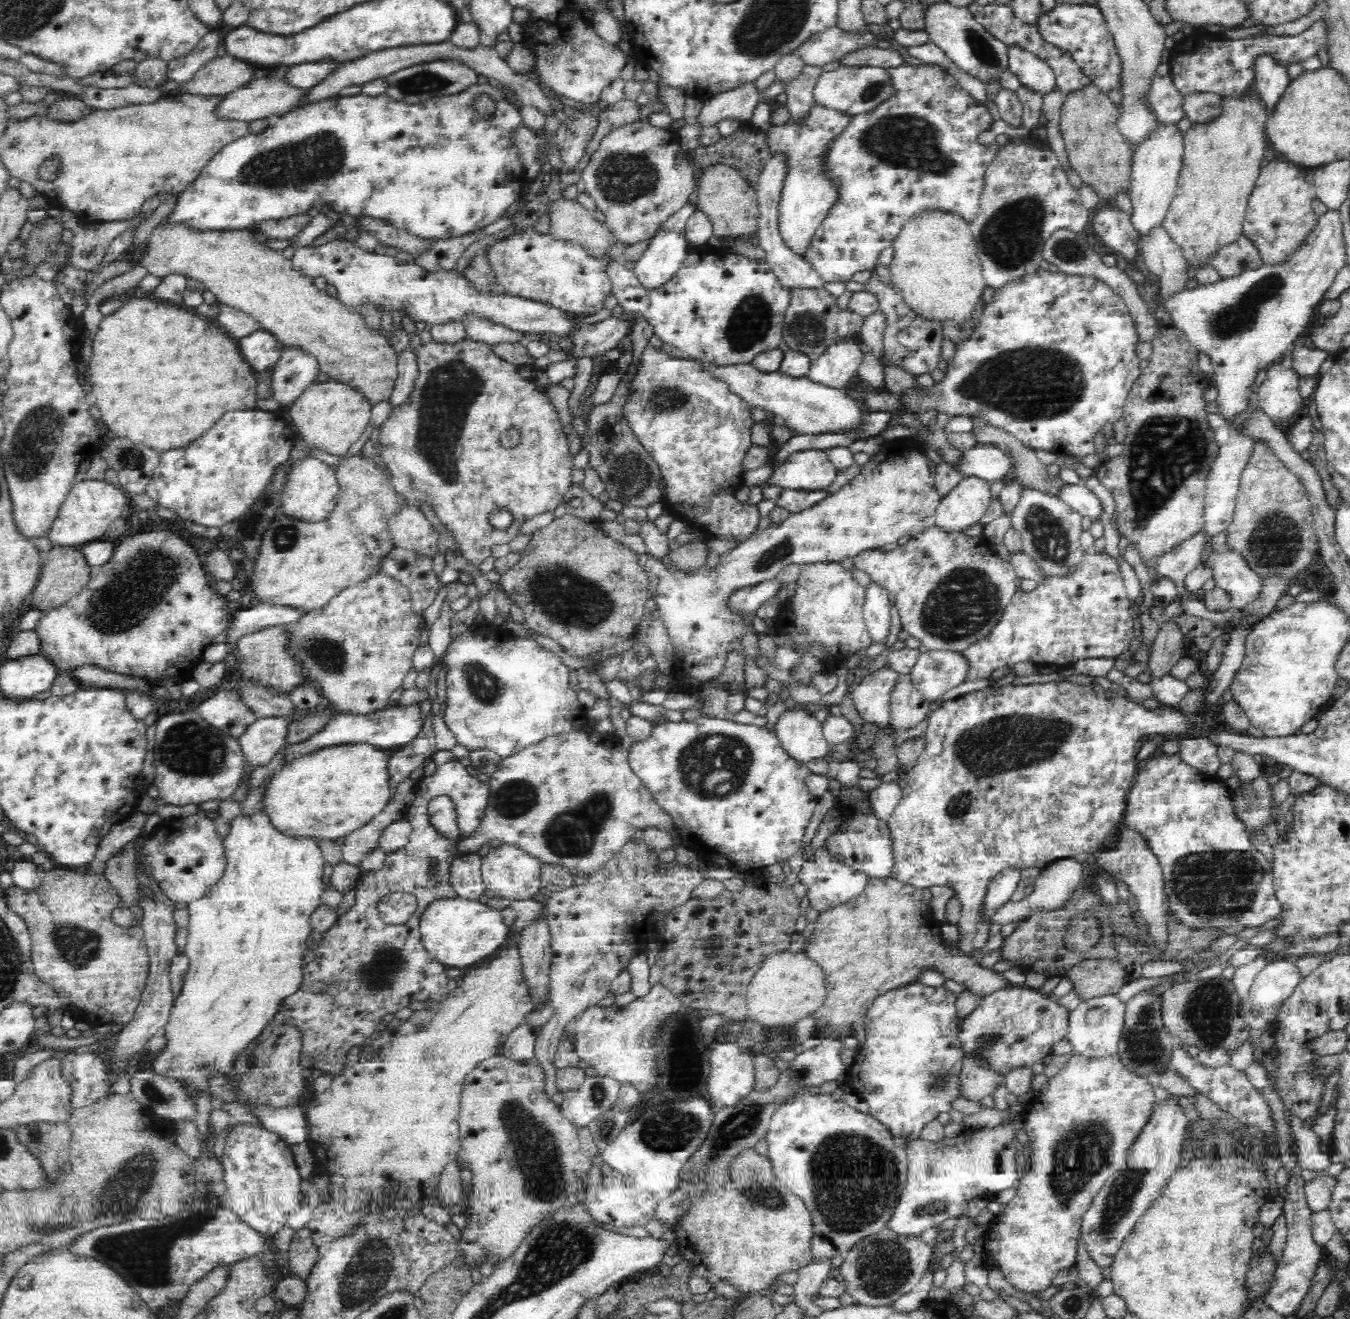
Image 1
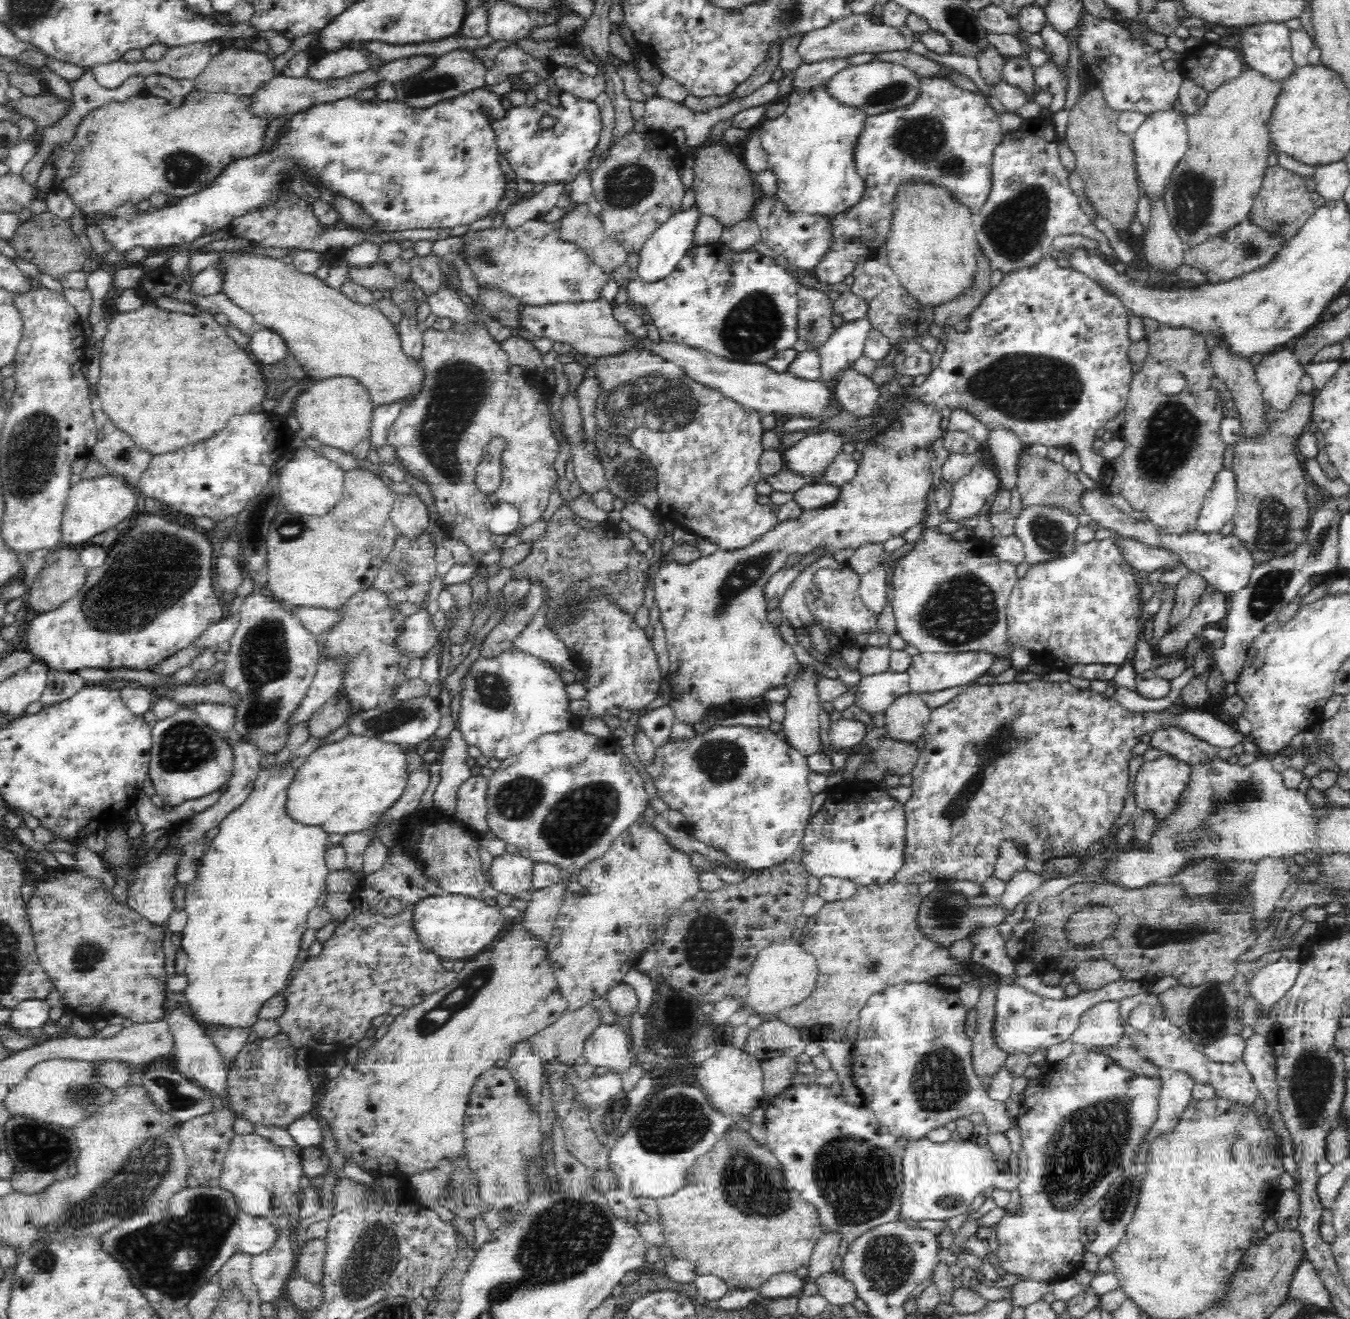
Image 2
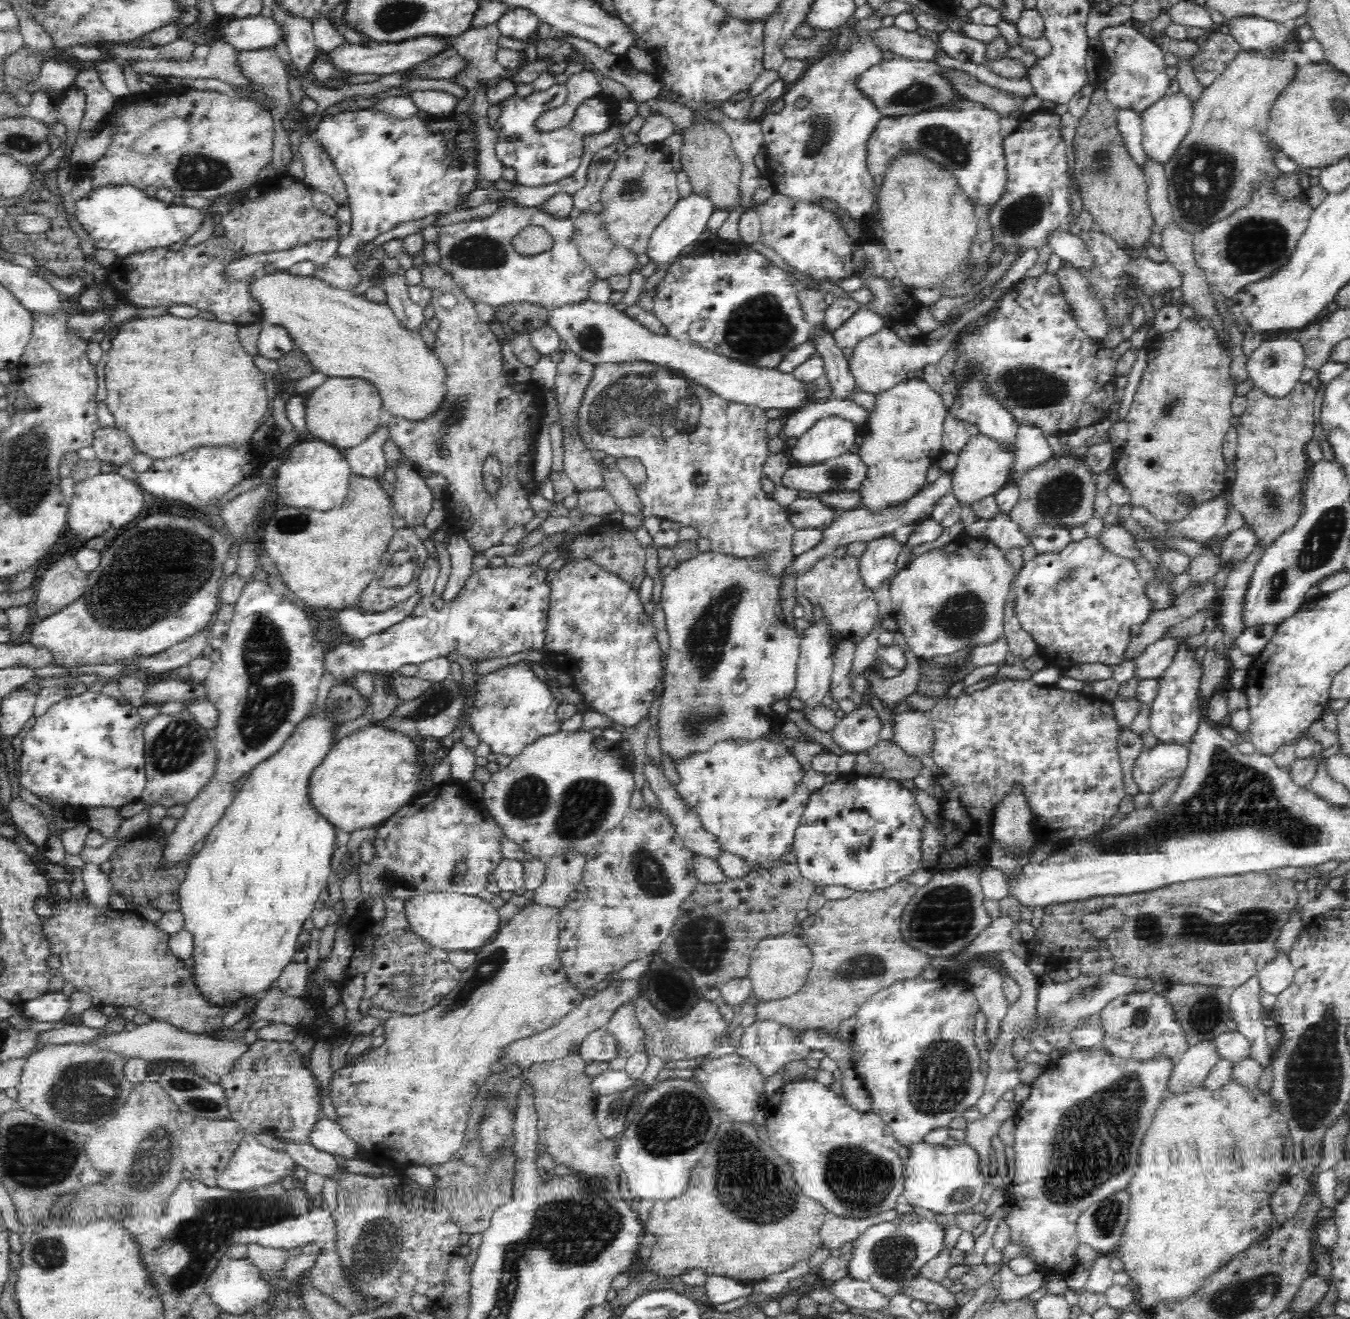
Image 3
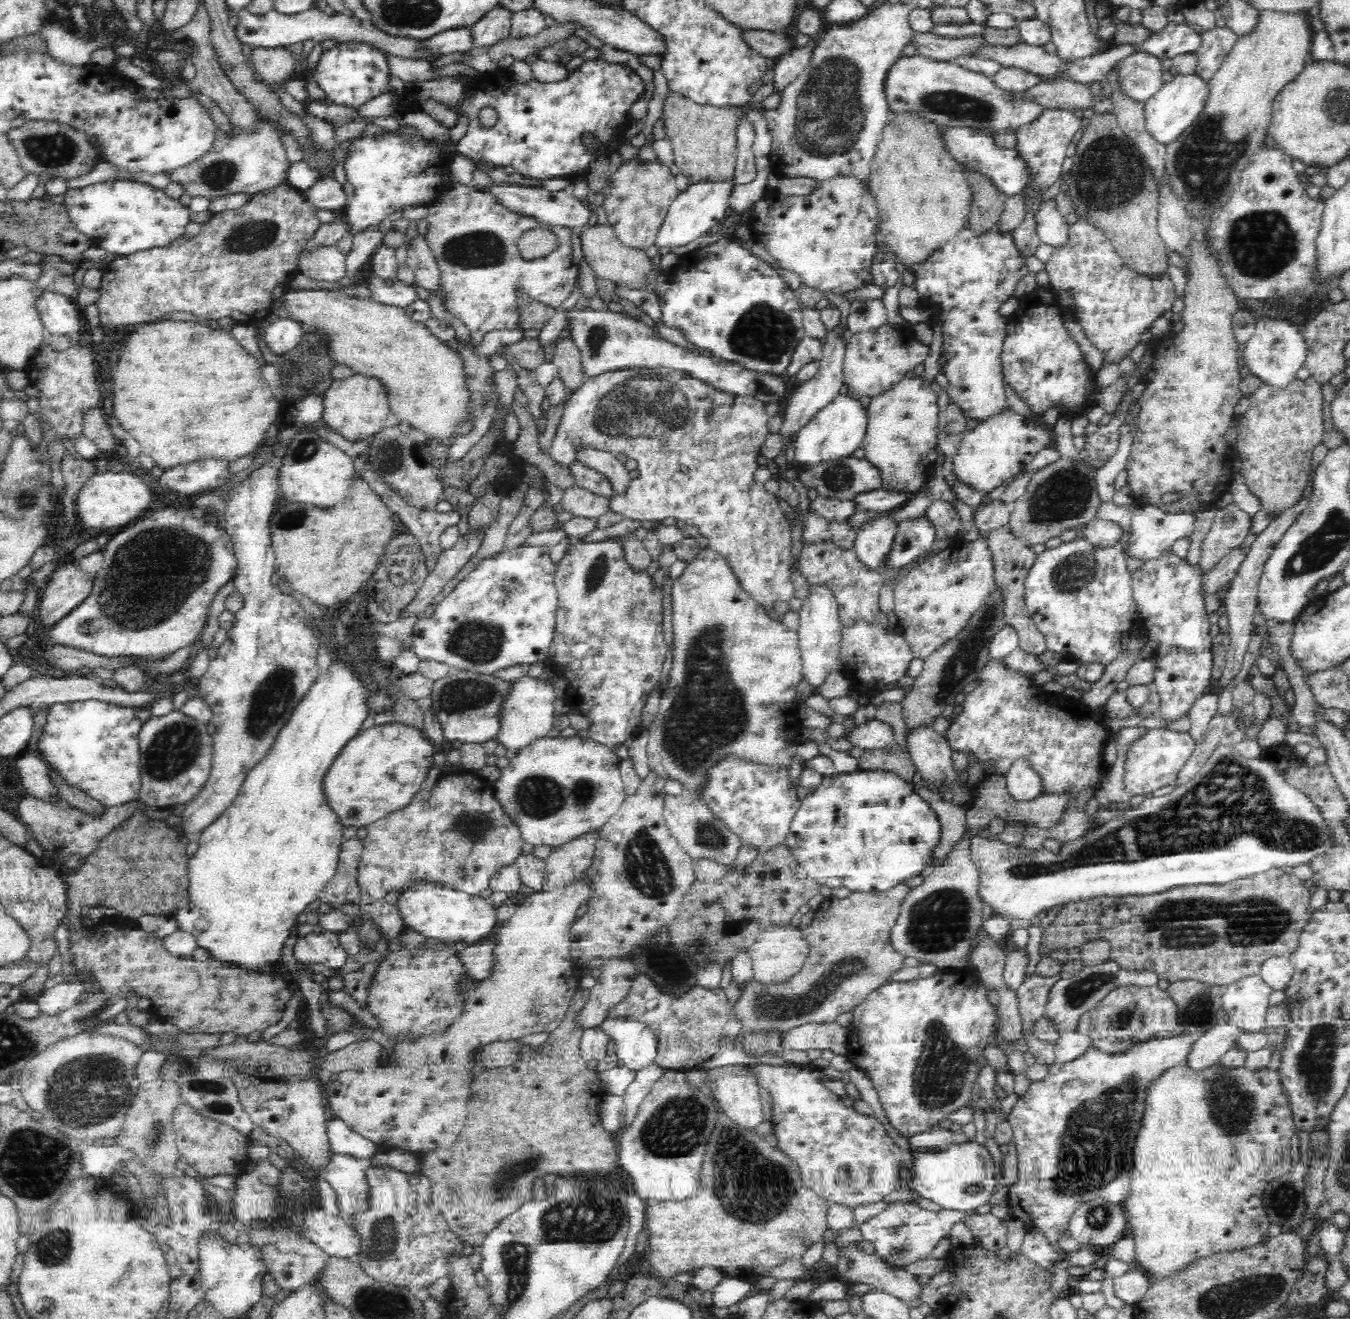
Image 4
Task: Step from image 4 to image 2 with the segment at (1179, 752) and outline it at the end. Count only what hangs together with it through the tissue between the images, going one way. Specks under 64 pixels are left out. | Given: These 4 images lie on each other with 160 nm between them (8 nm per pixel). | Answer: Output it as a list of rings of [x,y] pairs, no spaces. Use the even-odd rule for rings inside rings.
[[[1163,753],[1154,760],[1146,760],[1136,774],[1134,786],[1138,811],[1154,810],[1160,822],[1178,806],[1188,780],[1190,765],[1174,755]]]

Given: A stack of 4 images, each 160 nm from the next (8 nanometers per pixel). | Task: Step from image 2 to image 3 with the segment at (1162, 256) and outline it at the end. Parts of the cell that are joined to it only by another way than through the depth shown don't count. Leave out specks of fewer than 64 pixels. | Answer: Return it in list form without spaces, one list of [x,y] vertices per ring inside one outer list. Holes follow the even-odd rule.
[[[1147,155],[1141,167],[1147,182],[1147,197],[1154,215],[1155,228],[1161,229],[1173,216],[1169,203],[1169,182],[1165,164]]]

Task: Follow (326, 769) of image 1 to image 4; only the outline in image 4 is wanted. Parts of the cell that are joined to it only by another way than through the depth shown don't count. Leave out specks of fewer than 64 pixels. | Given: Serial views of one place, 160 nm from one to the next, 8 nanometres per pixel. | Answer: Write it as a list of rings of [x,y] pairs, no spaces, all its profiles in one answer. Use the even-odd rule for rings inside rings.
[[[399,724],[398,728],[398,736],[391,740],[383,737],[382,725],[373,725],[363,730],[342,748],[333,766],[330,766],[323,788],[327,803],[338,814],[345,828],[367,828],[370,823],[402,810],[412,802],[420,791],[420,785],[428,776],[433,764],[432,758],[436,754],[436,746],[432,741],[426,740],[416,727]],[[400,764],[418,766],[418,774],[412,782],[400,784],[394,780],[394,770]]]

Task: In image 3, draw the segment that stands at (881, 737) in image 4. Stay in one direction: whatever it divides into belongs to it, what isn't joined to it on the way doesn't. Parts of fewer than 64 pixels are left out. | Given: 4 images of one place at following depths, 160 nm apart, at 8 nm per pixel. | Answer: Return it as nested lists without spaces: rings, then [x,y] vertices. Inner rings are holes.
[[[862,702],[850,714],[838,719],[831,733],[836,744],[845,751],[860,753],[878,744],[882,726],[874,709]]]

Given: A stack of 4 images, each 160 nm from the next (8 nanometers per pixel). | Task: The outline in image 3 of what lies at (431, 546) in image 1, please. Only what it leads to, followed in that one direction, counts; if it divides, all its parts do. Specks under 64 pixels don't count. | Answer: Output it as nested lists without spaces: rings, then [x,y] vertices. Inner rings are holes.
[[[402,455],[392,470],[396,474],[395,490],[392,493],[392,506],[396,514],[404,519],[406,526],[414,528],[424,524],[435,499],[422,476],[420,465]]]

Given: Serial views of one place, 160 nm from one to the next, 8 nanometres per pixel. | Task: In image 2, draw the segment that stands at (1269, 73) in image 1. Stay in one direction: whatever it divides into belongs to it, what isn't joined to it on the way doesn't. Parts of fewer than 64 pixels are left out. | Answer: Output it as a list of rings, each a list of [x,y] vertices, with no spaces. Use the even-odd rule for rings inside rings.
[[[1258,23],[1240,32],[1237,49],[1244,64],[1262,71],[1270,79],[1284,82],[1295,69],[1292,60],[1290,32],[1285,23]]]

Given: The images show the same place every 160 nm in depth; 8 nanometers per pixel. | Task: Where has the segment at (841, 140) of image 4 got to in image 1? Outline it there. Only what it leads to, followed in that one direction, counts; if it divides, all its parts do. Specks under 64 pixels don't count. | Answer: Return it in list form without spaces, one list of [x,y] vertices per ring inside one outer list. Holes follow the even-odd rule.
[[[814,101],[799,123],[791,118],[786,124],[772,124],[765,131],[769,158],[781,154],[787,168],[779,202],[780,235],[790,250],[798,252],[800,256],[805,253],[815,230],[840,198],[842,183],[826,165],[826,156],[834,140],[844,132],[852,118],[844,111],[826,108]]]

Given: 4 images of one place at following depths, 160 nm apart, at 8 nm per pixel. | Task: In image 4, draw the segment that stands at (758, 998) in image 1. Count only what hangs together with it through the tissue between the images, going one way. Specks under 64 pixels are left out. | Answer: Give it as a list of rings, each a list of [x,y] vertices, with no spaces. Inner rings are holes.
[[[772,925],[756,936],[756,942],[749,946],[754,979],[762,983],[786,982],[796,974],[807,959],[809,944],[801,935],[801,930],[790,925]]]

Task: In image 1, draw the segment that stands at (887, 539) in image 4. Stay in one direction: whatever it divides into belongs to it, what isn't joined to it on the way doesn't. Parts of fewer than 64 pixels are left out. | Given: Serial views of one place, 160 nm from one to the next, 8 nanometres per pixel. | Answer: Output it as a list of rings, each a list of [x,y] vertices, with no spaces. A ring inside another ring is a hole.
[[[870,581],[864,589],[863,615],[872,642],[886,640],[890,628],[890,593],[878,583]]]

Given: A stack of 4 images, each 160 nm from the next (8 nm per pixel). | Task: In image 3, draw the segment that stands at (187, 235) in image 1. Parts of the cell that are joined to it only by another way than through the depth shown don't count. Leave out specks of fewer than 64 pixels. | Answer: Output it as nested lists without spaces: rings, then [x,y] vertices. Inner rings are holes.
[[[277,269],[273,274],[254,276],[251,290],[262,304],[262,322],[286,328],[296,347],[303,351],[318,372],[329,377],[363,378],[378,387],[385,416],[420,423],[436,414],[446,402],[447,367],[437,352],[428,348],[419,330],[405,328],[387,303],[378,304],[354,291],[334,289],[313,276],[292,276]]]

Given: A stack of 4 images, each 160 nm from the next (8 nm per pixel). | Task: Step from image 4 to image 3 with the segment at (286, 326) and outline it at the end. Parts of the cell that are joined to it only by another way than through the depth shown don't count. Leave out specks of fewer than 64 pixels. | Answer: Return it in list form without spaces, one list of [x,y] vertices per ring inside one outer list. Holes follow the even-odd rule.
[[[264,323],[256,344],[259,355],[265,359],[277,361],[278,358],[291,352],[296,345],[288,332],[289,331],[282,326]]]

